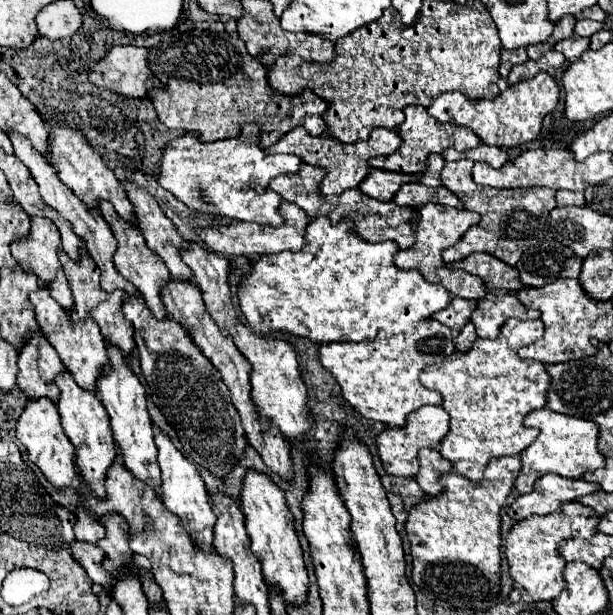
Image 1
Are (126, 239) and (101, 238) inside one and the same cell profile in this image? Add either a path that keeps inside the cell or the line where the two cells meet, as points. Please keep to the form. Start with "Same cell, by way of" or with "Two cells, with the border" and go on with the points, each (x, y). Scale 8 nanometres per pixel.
Two cells, with the border (99, 210), (105, 222), (111, 227), (115, 240), (117, 240), (113, 264), (119, 271), (119, 274), (133, 284), (138, 293)

